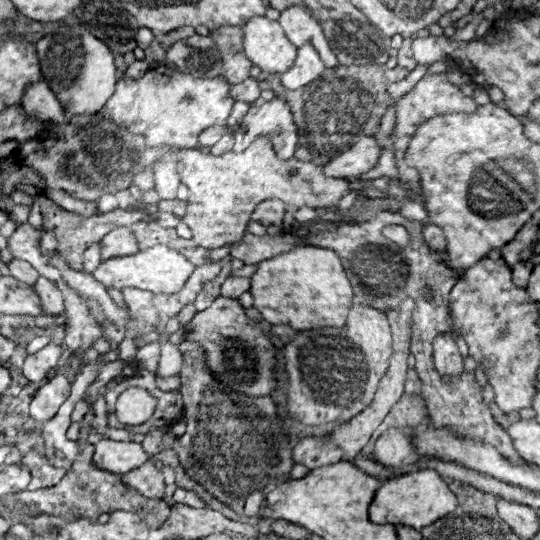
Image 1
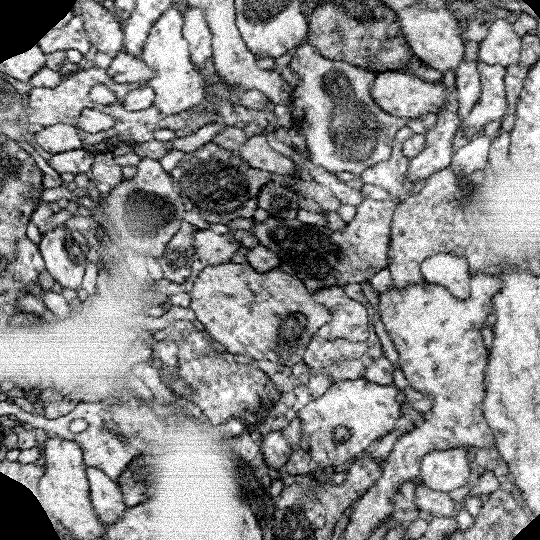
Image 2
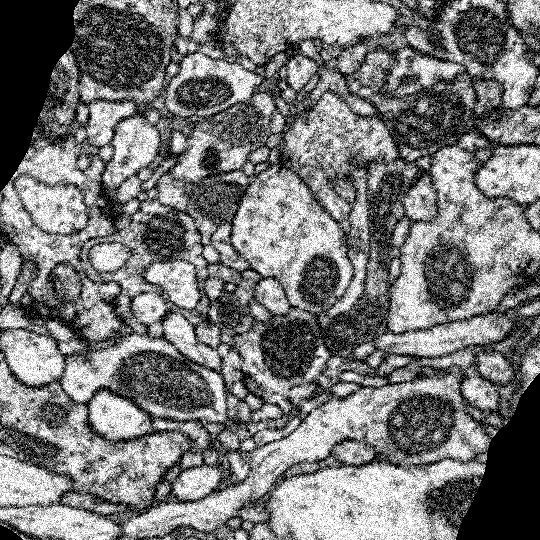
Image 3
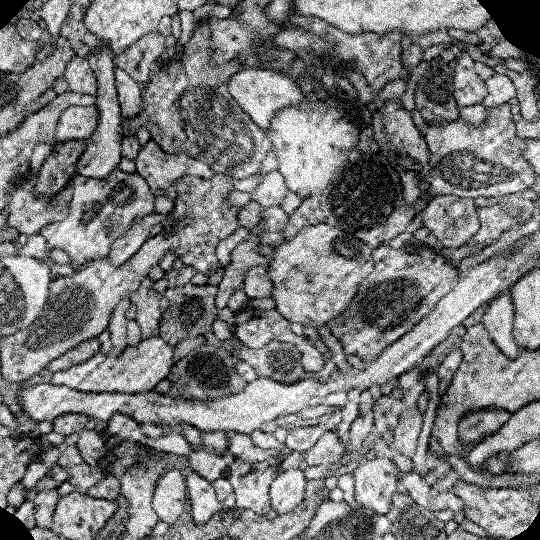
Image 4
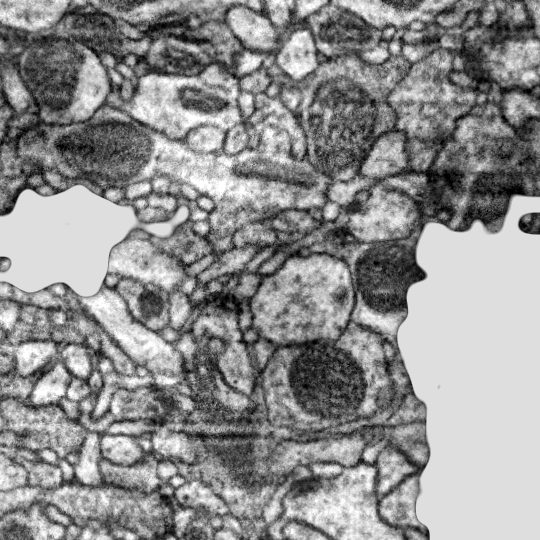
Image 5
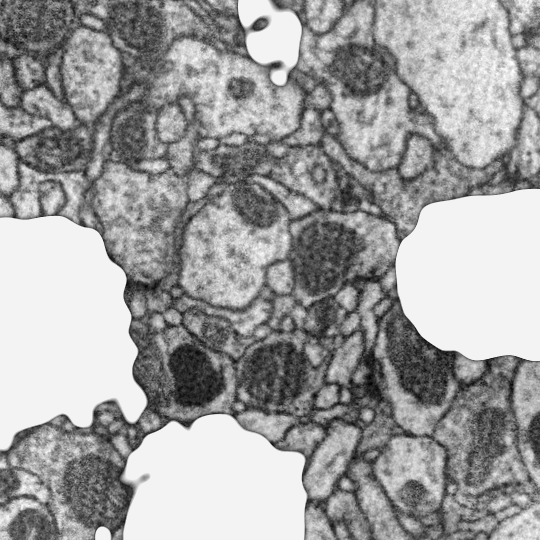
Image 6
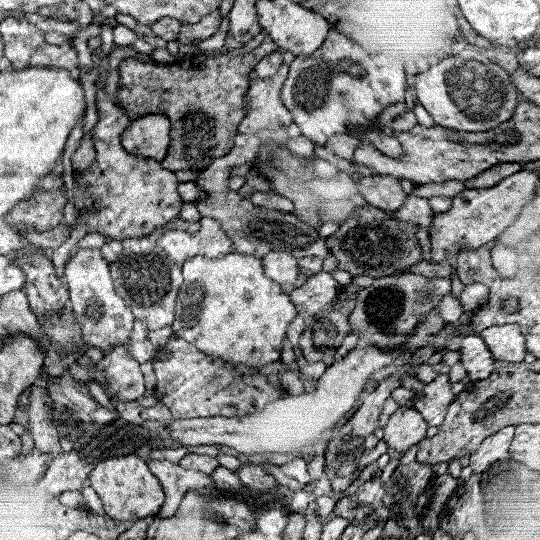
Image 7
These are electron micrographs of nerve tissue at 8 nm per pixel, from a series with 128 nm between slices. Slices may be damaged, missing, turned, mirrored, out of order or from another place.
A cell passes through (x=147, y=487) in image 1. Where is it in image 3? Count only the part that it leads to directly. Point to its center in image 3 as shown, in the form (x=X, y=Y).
(x=123, y=37)

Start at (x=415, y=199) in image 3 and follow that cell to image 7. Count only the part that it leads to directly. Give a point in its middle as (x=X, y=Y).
(x=122, y=374)

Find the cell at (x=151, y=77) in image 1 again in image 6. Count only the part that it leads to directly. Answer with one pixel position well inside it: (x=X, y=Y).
(x=416, y=380)

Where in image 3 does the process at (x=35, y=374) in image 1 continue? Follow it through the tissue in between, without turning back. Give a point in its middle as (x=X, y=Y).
(x=106, y=116)

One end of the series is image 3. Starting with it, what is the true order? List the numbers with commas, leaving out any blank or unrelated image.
3, 6, 2, 7, 4, 5, 1

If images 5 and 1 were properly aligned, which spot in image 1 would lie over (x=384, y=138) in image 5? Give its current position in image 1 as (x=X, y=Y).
(x=376, y=137)

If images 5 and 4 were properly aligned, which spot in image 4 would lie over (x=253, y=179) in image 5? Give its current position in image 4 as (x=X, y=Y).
(x=197, y=222)

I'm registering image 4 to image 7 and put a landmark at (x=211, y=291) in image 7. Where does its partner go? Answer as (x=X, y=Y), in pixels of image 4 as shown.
(x=323, y=256)

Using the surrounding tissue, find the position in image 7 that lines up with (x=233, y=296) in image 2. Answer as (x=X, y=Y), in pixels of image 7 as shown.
(x=259, y=314)

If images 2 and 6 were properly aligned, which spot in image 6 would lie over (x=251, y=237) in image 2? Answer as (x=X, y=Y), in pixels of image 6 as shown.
(x=279, y=308)

